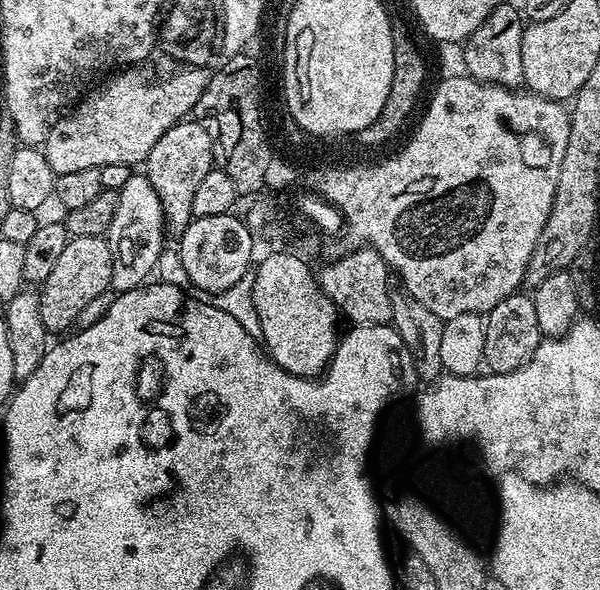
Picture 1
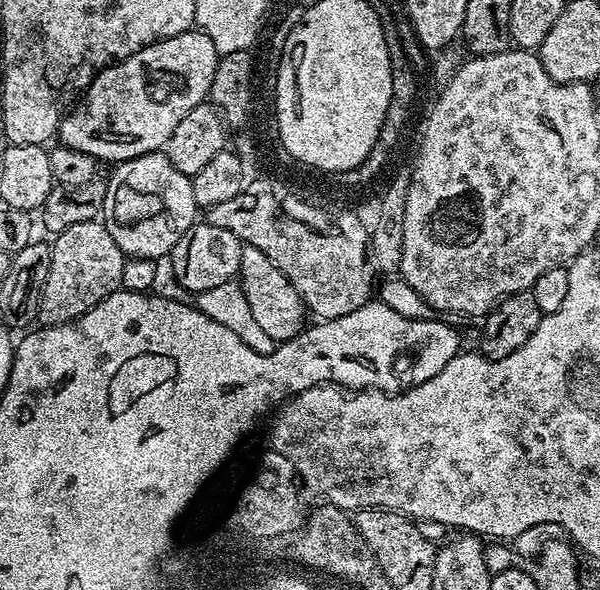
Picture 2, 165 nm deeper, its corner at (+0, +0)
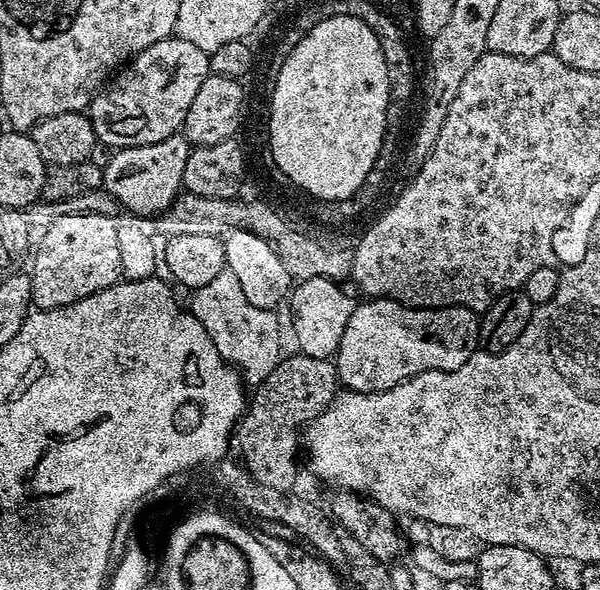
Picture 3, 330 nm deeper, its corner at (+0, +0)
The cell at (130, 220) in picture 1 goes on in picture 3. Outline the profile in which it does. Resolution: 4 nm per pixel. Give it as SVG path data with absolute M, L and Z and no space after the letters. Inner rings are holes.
M177 134L150 146L134 146L113 151L109 165L104 170L103 191L116 199L117 205L136 216L155 218L171 207L181 195L190 151L188 137Z

